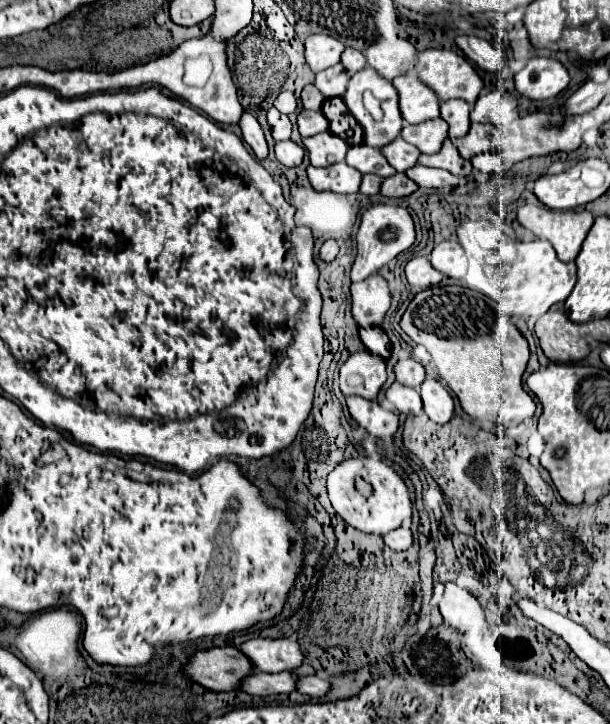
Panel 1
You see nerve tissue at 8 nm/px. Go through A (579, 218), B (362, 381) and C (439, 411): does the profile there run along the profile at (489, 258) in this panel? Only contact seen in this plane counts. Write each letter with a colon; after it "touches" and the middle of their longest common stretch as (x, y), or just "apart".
A: touches (554, 249)
B: apart
C: apart

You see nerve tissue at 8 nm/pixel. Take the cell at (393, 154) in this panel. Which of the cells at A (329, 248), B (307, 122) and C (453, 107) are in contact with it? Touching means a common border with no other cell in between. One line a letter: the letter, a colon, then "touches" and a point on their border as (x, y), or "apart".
A: apart
B: apart
C: apart

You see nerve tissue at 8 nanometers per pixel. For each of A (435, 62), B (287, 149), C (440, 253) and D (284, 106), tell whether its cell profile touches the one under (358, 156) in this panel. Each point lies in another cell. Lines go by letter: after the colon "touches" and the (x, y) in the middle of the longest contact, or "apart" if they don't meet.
A: apart
B: apart
C: apart
D: apart

